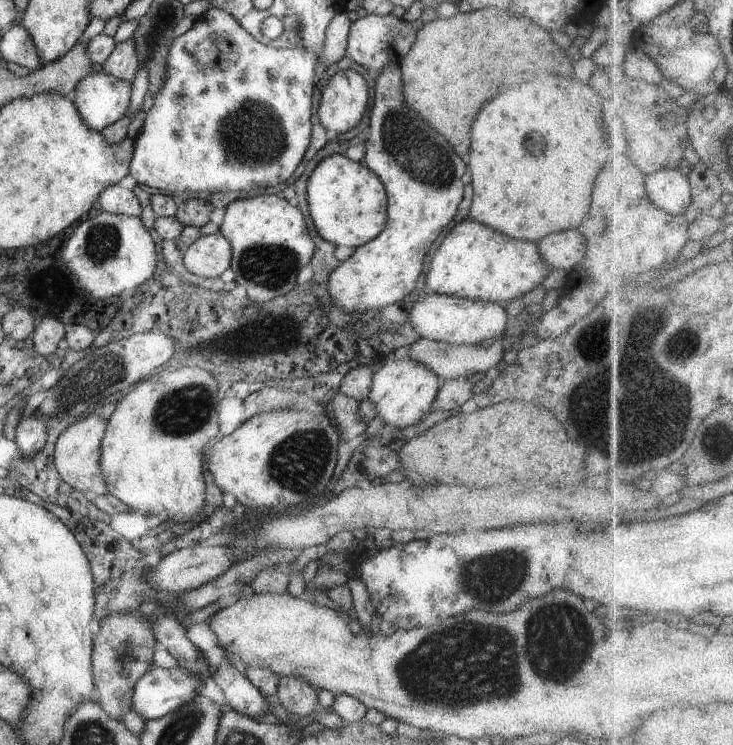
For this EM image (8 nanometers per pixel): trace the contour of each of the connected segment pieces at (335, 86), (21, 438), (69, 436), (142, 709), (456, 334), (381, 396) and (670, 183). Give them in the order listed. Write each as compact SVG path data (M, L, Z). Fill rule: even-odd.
M342 70L330 78L328 88L322 92L317 108L317 117L326 130L344 134L354 128L366 114L368 108L368 86L364 77L354 70Z
M36 410L19 418L15 436L19 451L25 457L40 452L47 441L47 419Z
M93 410L86 418L78 419L74 424L67 426L55 442L53 461L61 479L89 497L108 494L100 466L100 447L106 429L107 420L102 419L100 414Z
M153 664L151 669L134 686L131 711L135 714L142 714L146 720L162 718L162 716L178 710L180 706L184 706L192 698L196 698L204 688L204 684L205 680L202 680L200 676L194 676L180 666L163 669Z
M430 293L426 299L412 306L408 319L412 328L424 339L448 344L484 345L504 336L508 314L505 305L500 303Z
M412 358L389 360L373 374L368 399L376 404L376 417L382 418L385 425L394 426L395 430L402 430L402 428L416 425L430 412L441 383L440 378L430 368L414 362Z
M680 168L663 169L647 179L650 199L663 210L674 215L686 214L695 204L693 183Z

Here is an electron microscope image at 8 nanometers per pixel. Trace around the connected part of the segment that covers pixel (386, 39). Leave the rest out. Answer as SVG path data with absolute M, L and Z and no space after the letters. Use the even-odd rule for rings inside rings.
M368 13L350 25L346 56L368 70L368 72L380 76L380 72L390 62L399 64L400 60L408 54L411 45L414 43L416 32L423 24L420 19L407 22L404 18L397 18L392 14L377 15Z

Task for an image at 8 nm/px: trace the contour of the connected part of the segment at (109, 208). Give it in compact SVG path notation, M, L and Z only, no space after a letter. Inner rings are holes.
M115 185L105 188L98 197L97 204L102 211L109 213L139 217L142 205L139 198L125 187Z

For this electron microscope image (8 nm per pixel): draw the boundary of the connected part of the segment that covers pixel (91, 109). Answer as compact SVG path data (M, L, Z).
M92 71L74 88L74 106L83 121L97 131L104 130L127 114L132 87L105 72Z

